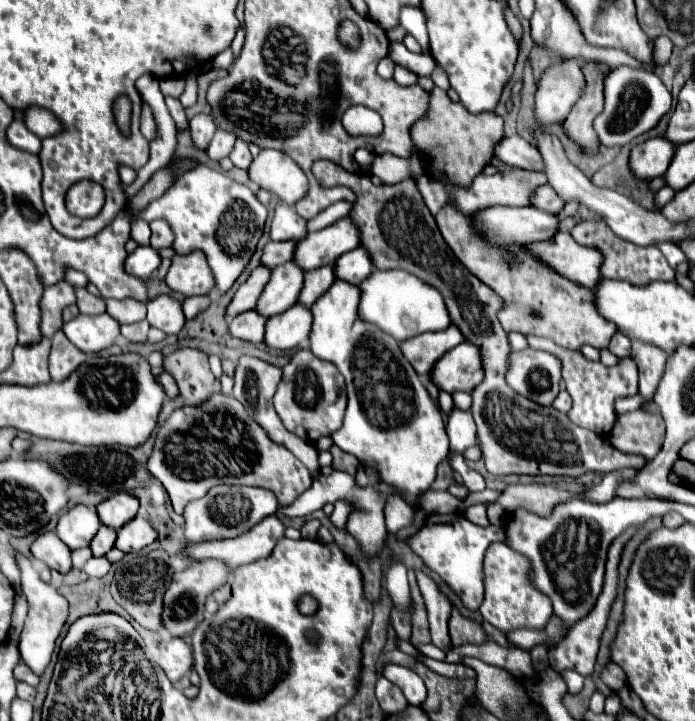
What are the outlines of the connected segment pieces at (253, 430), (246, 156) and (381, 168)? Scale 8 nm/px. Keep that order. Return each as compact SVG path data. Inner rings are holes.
M223 392L211 394L199 406L177 408L157 428L147 470L165 486L177 514L183 514L187 502L219 484L267 488L275 492L281 506L311 488L309 470L285 446L273 442L235 396Z
M237 140L237 144L235 144L235 148L233 148L233 152L231 152L231 162L237 166L237 168L249 168L251 166L251 162L253 162L253 156L251 156L251 152L249 152L249 148L247 148L247 144L243 142L243 140Z
M379 154L373 160L373 174L379 176L383 184L397 184L407 178L407 172L415 172L417 176L423 176L423 160L411 158L411 160L399 160L391 154Z

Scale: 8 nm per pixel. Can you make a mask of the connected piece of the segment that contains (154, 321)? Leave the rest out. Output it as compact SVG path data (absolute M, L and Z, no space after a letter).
M159 296L147 304L147 322L165 334L177 334L185 324L185 316L177 300L171 296Z

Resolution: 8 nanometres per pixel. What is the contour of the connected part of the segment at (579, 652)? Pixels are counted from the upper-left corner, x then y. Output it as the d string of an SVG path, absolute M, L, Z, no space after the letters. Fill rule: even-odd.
M631 526L627 528L621 536L615 538L615 542L609 546L609 552L607 552L607 568L605 568L605 584L603 584L603 592L599 596L599 600L595 602L595 608L585 616L581 618L579 622L575 622L567 634L567 638L551 648L549 652L549 658L551 658L551 668L557 670L557 672L563 672L565 668L589 668L589 676L593 674L593 664L595 664L595 658L597 658L597 652L599 652L599 640L601 640L601 634L605 630L605 624L607 624L607 616L609 616L609 610L611 610L611 604L615 600L615 594L617 594L617 566L619 566L619 560L621 560L621 552L623 552L623 546L629 542L629 538L639 530L641 526ZM593 644L595 644L595 654L593 654Z

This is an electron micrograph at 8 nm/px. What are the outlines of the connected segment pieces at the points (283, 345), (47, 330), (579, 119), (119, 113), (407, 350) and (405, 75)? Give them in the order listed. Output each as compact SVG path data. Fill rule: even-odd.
M295 304L289 310L271 316L267 320L265 342L277 350L297 348L307 342L311 332L311 322L313 322L313 314L309 306Z
M65 280L47 286L43 300L41 300L41 312L43 312L43 320L41 320L41 332L45 338L51 338L61 326L61 312L63 308L75 304L75 294L73 294L73 286Z
M587 62L581 66L581 72L585 76L585 86L565 120L565 132L587 154L593 154L599 146L597 134L593 132L593 120L599 112L603 112L605 76L611 72L611 66Z
M117 98L113 104L113 114L115 114L115 122L131 124L131 102L127 98Z
M451 324L449 328L445 328L441 332L419 334L419 336L413 336L413 338L401 342L401 350L407 356L407 360L413 364L415 372L429 376L433 372L437 360L451 348L459 346L461 342L465 342L465 336L461 334L461 330L455 324Z
M399 65L395 67L393 78L401 86L410 86L418 81L418 76L415 73Z

